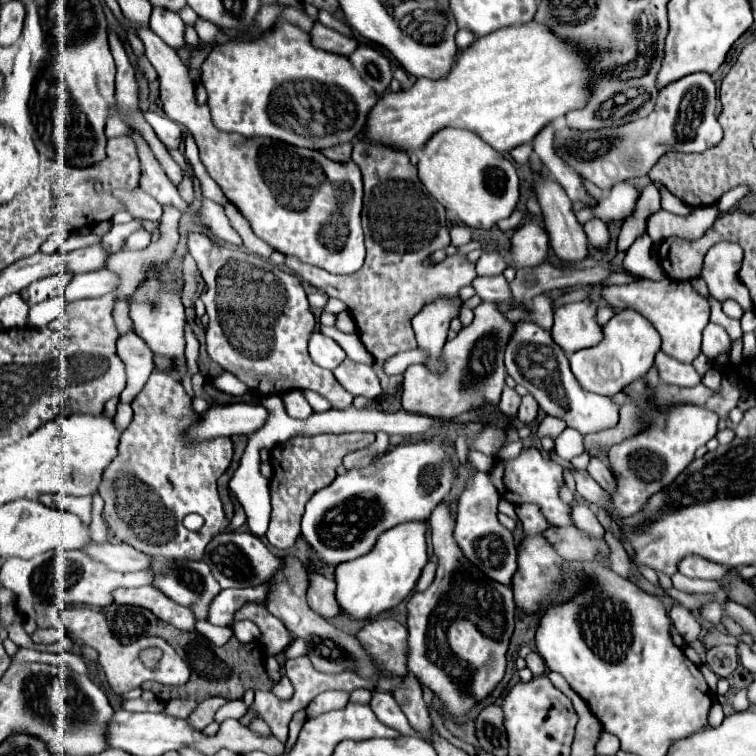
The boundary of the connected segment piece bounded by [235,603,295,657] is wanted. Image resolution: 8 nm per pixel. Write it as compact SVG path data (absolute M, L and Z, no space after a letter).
M249 603L243 609L239 609L235 615L235 621L243 621L243 619L253 621L261 629L261 645L271 657L283 653L289 647L289 643L295 639L277 617L267 613L263 605Z

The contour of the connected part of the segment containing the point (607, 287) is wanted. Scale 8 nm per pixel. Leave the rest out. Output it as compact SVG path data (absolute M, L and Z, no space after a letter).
M665 277L663 281L641 279L631 285L605 283L601 285L601 297L615 311L633 309L641 313L643 317L647 317L657 329L657 333L661 335L663 353L683 363L691 363L701 353L701 331L709 323L711 307L709 307L707 297L701 297L699 293L695 293L689 281L671 281L669 277Z

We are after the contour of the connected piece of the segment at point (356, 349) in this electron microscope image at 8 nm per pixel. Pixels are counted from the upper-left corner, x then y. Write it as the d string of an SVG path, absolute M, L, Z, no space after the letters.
M321 327L321 333L331 337L345 353L349 359L357 361L357 363L371 363L371 357L369 357L369 351L365 349L365 345L361 343L359 335L357 333L343 333L339 331L337 327Z

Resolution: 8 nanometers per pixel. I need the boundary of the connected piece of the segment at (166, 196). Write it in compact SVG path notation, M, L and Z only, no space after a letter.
M135 133L135 143L139 147L139 157L141 157L141 173L143 173L141 175L141 189L145 193L149 193L153 199L157 199L161 205L171 205L171 207L179 209L181 213L185 213L189 203L181 199L181 195L177 193L177 187L165 175L159 161L155 159L149 145L143 141L143 137L139 133Z

